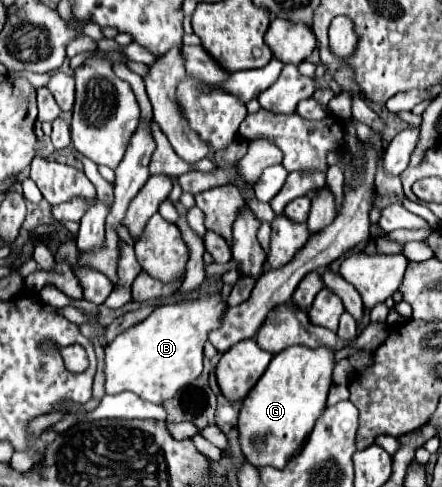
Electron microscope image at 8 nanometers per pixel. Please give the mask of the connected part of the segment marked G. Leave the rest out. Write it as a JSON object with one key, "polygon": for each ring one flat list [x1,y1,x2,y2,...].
{"polygon":[[292,345,272,357,266,373,244,399,238,419,242,453,254,467,270,465,280,469,286,467,288,459,300,453,304,439,308,439,308,431,312,431,316,415,326,407,334,363,332,347,308,349]]}

